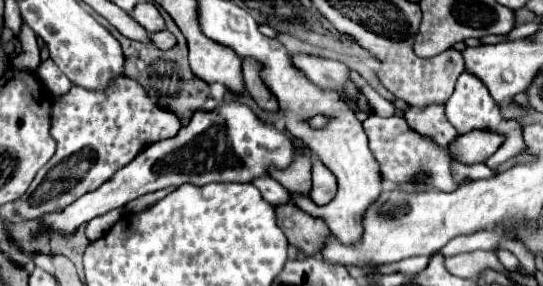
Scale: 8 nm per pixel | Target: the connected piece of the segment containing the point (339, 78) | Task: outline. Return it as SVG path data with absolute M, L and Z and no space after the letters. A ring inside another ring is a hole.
M297 54L293 56L293 64L295 68L299 68L315 86L323 88L323 90L333 90L341 96L341 100L351 108L355 110L355 106L363 108L367 114L373 114L371 112L371 106L363 94L363 90L351 80L351 70L337 62L337 60L329 60L329 58L317 58L317 56L307 56L307 54ZM347 84L353 84L357 88L357 100L349 98L345 94L345 86Z

